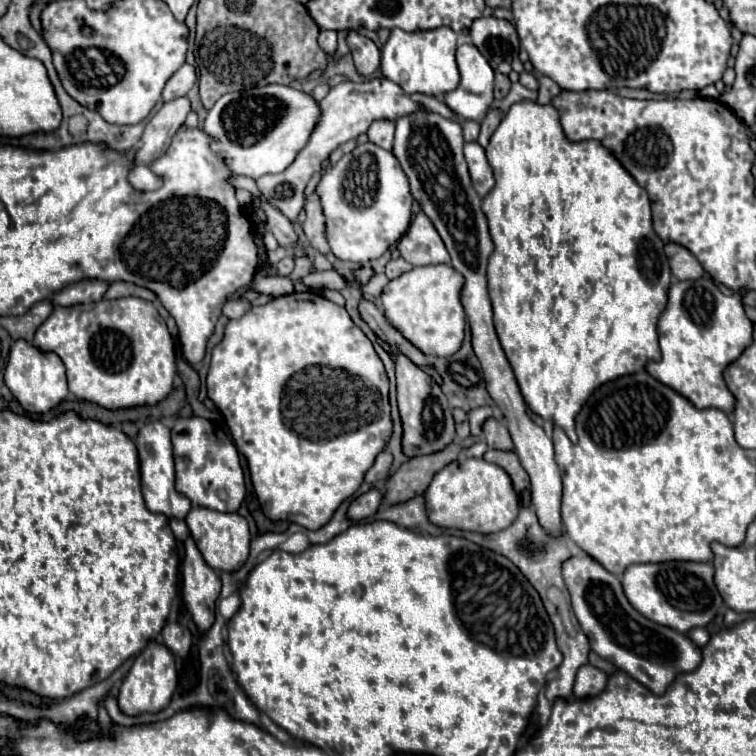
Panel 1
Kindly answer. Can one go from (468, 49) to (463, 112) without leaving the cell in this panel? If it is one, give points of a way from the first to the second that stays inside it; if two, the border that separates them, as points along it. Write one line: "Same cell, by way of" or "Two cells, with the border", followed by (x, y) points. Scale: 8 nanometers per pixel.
Same cell, by way of (471, 79), (488, 92), (479, 103)

